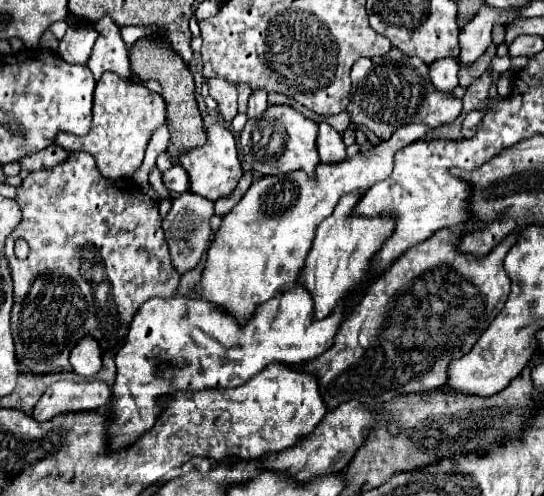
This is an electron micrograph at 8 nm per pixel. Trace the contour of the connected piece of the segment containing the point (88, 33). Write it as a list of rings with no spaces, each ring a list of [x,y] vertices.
[[[72,24],[64,38],[60,40],[58,52],[64,60],[72,64],[86,64],[88,52],[92,52],[92,44],[96,40],[98,32],[88,24]]]

